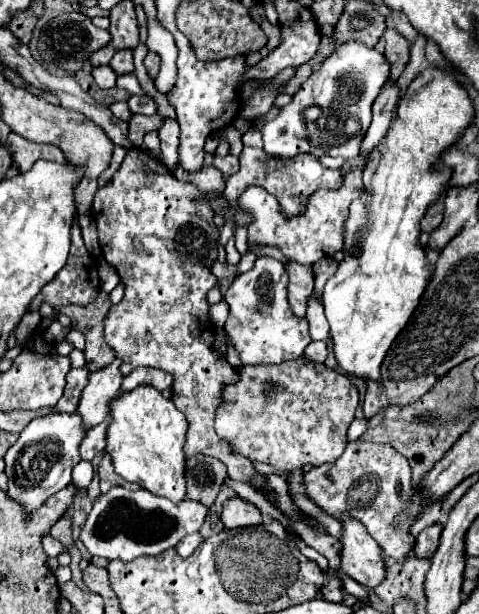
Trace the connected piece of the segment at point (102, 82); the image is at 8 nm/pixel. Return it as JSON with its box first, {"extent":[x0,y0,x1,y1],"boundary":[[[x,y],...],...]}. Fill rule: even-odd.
{"extent":[92,65,116,89],"boundary":[[[110,65],[92,69],[92,77],[94,77],[96,85],[102,87],[102,89],[112,89],[116,85],[116,71],[110,69]]]}

